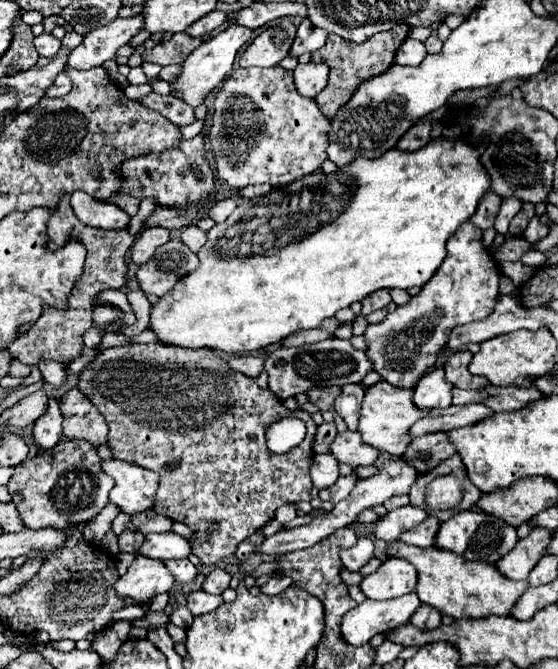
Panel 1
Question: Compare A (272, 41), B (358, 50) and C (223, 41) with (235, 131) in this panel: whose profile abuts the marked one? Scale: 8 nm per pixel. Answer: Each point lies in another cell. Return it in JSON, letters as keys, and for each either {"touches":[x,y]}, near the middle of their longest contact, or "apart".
{"A":{"touches":[259,66]},"B":{"touches":[321,110]},"C":{"touches":[227,76]}}

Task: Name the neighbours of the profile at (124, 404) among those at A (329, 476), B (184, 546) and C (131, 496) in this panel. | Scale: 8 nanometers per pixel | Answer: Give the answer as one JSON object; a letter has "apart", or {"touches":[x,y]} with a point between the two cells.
{"A":{"touches":[309,471]},"B":{"touches":[191,545]},"C":{"touches":[147,469]}}

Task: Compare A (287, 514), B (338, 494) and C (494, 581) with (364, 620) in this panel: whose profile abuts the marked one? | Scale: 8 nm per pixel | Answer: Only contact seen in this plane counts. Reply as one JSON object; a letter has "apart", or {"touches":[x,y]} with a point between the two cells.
{"A":"apart","B":"apart","C":{"touches":[418,596]}}

